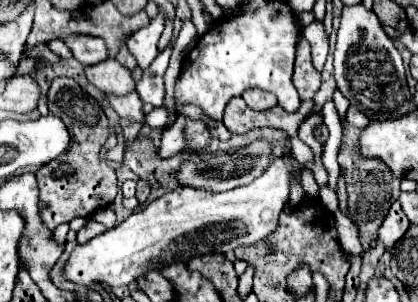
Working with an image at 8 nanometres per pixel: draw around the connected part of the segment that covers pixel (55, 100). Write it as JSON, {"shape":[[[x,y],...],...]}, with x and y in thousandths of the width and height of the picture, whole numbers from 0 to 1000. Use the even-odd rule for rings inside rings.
{"shape":[[[129,258],[115,298],[115,358],[124,377],[153,397],[172,450],[158,503],[86,570],[96,623],[96,709],[105,742],[129,762],[148,735],[187,715],[215,722],[230,695],[263,682],[278,656],[282,609],[273,556],[239,523],[239,497],[258,457],[258,391],[239,344],[215,325],[172,258]],[[153,543],[167,556],[144,556]]]}

